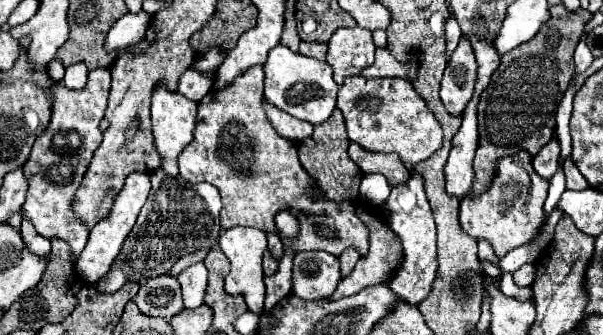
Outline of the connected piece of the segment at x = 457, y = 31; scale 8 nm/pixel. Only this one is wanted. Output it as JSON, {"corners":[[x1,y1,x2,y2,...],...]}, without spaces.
{"corners":[[449,16,449,20,447,20,445,36,447,36,447,60,449,60,451,52,455,50,457,42,459,42,459,38,461,38,461,28,459,28,459,24,455,22,455,18,453,18,453,16]]}

